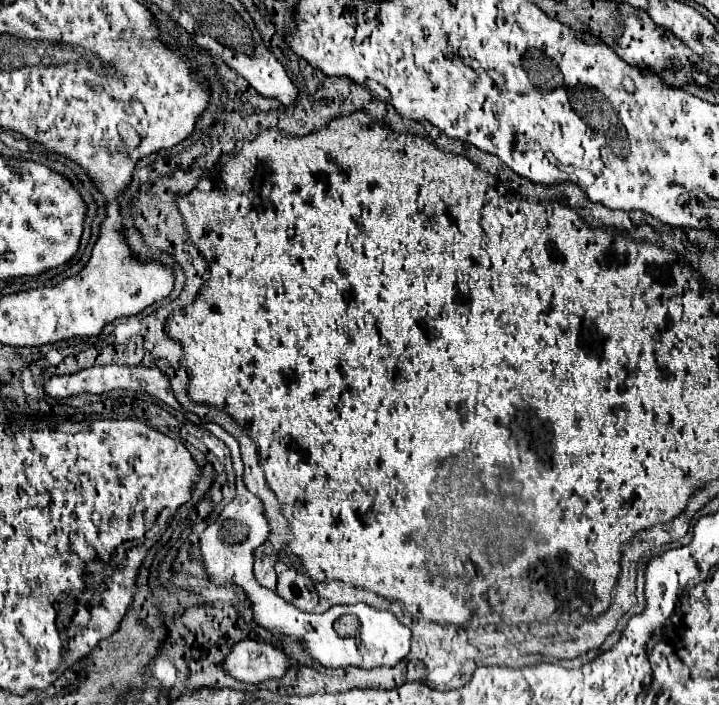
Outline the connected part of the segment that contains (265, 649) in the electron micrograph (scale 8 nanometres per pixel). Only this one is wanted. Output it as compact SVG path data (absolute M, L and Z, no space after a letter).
M255 638L237 642L225 660L225 670L233 678L251 684L279 680L291 666L293 660L283 648L271 646Z

